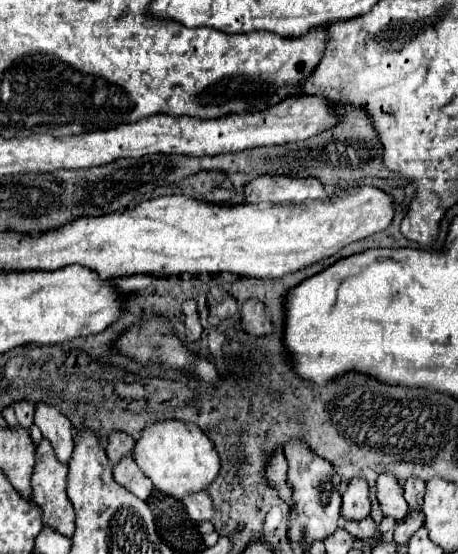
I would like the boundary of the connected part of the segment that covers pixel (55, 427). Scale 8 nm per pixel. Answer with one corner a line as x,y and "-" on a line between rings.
37,403
35,405
35,425
41,429
43,437
51,441
61,463
67,463
73,453
73,433
71,421
55,405

